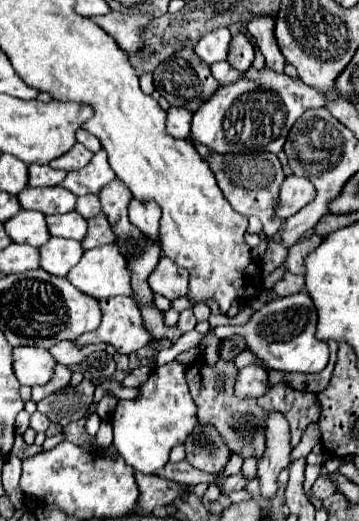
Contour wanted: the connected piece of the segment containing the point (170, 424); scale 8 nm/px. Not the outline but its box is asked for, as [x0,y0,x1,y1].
[111,359,197,473]

